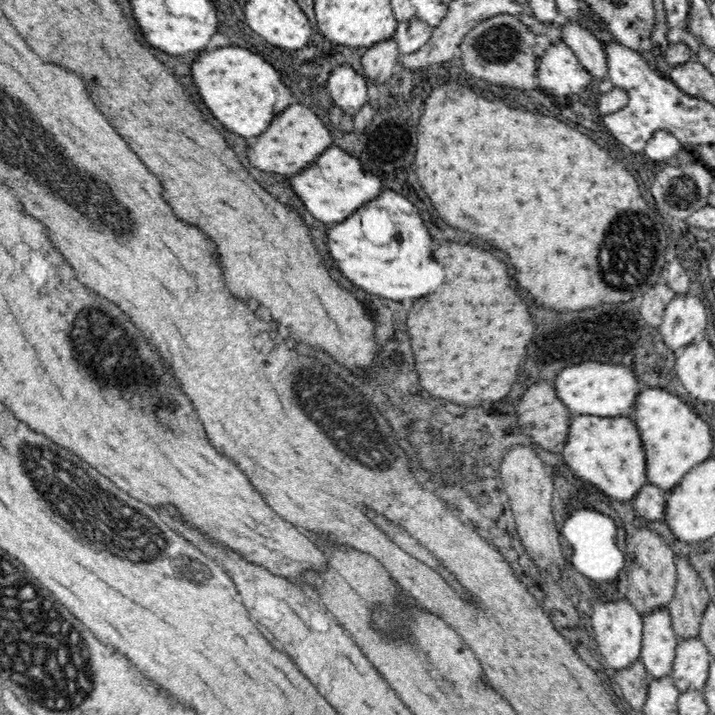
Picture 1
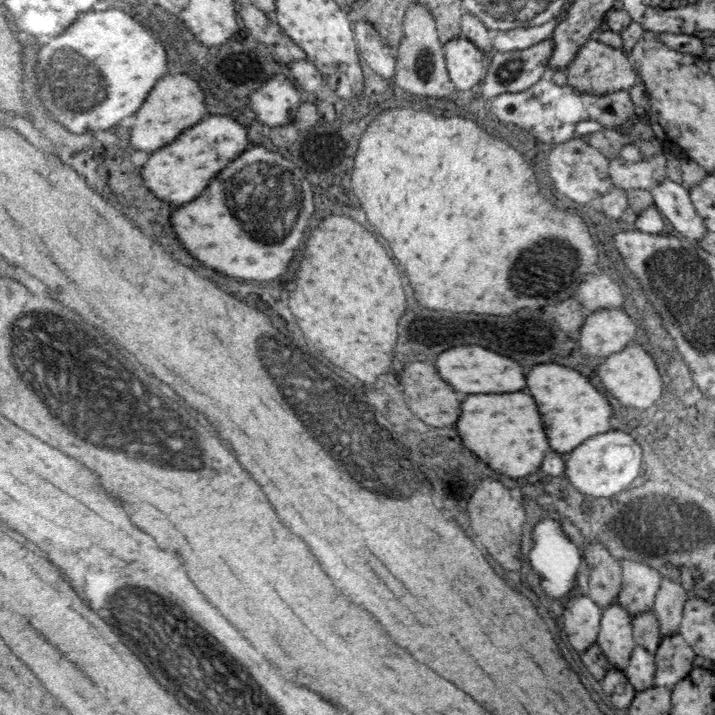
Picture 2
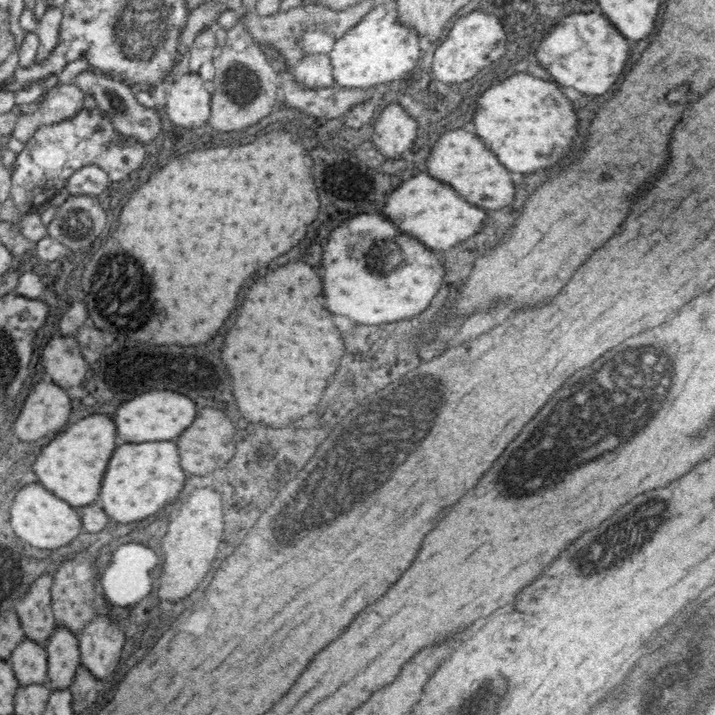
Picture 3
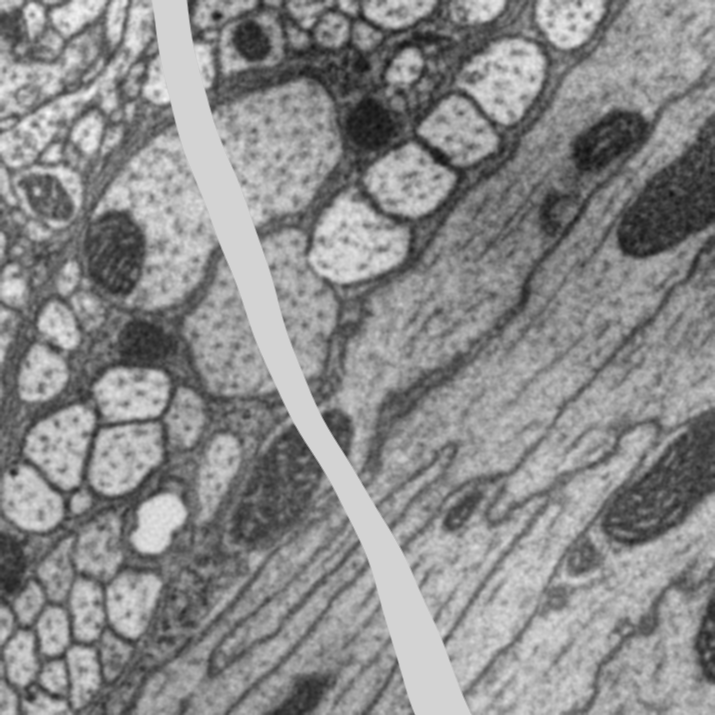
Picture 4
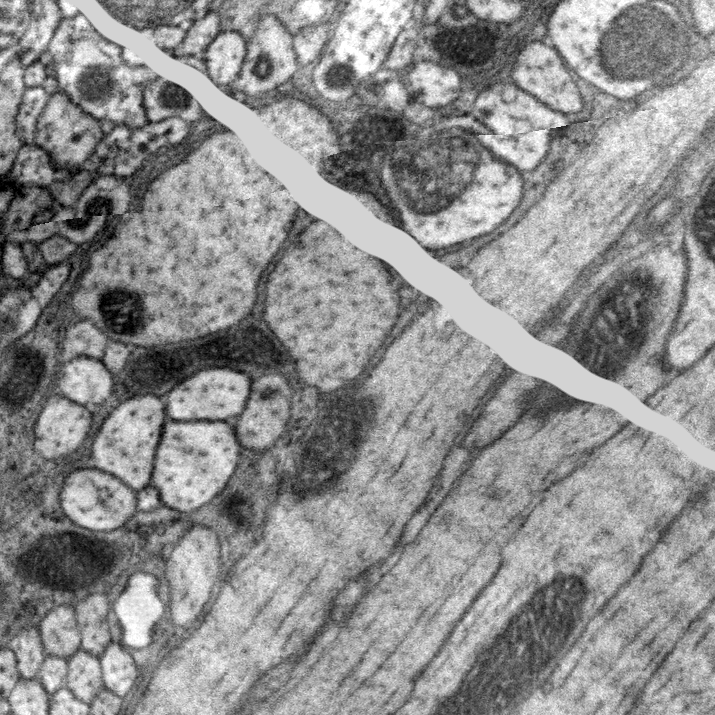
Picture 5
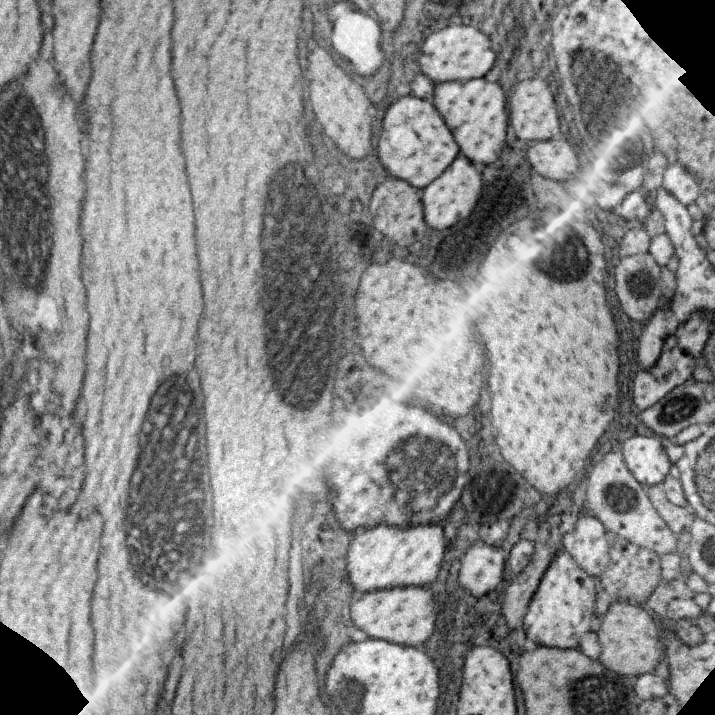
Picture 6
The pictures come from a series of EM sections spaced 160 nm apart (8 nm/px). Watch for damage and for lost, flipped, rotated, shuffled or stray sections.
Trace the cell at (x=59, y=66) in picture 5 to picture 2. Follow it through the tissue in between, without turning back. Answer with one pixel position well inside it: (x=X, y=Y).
(x=587, y=10)

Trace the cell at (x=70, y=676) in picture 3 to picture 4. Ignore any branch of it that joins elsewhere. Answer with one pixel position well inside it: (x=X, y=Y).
(x=85, y=603)

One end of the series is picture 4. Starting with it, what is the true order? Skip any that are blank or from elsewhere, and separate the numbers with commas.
4, 1, 3, 6, 2, 5

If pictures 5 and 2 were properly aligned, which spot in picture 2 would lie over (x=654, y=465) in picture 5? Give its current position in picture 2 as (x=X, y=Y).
(x=47, y=505)

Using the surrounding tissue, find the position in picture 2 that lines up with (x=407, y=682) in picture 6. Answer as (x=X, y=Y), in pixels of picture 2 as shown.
(x=146, y=50)

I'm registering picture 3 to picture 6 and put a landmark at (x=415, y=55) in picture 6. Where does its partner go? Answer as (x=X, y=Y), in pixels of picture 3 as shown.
(x=85, y=551)

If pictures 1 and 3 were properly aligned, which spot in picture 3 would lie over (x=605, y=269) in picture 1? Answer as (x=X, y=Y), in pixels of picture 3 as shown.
(x=145, y=294)

